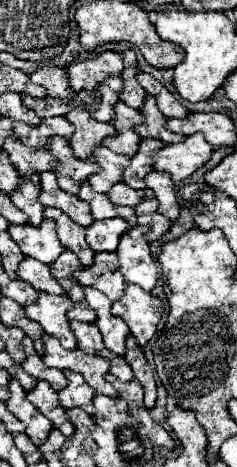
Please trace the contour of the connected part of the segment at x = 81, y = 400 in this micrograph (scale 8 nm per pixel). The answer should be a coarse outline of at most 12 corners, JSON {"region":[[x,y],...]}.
{"region":[[63,371],[67,387],[59,395],[65,409],[81,407],[93,415],[93,395],[75,371]]}

